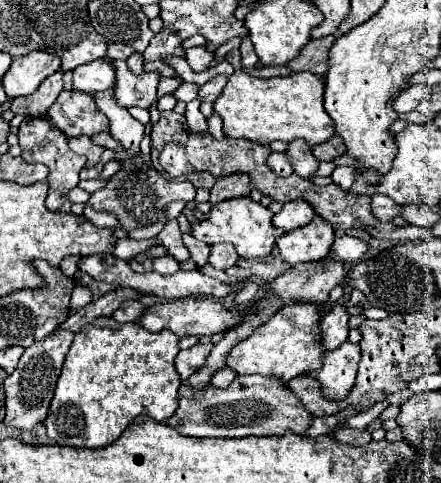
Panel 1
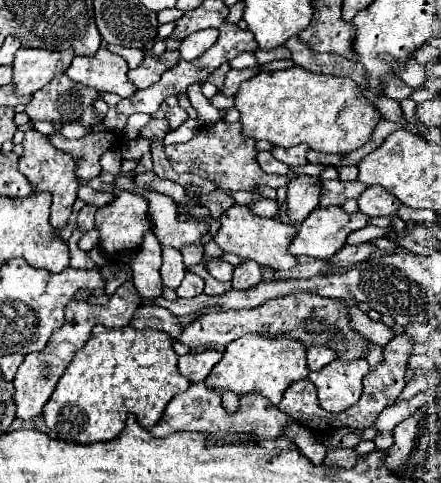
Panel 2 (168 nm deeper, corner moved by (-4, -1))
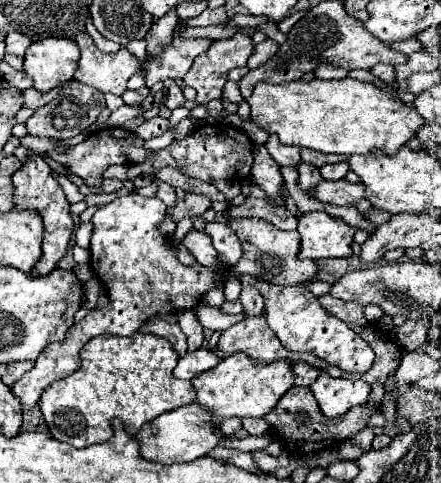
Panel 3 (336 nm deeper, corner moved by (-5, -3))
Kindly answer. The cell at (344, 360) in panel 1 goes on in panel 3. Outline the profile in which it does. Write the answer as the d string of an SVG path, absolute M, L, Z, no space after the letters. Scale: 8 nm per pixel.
M321 372L311 386L321 412L327 418L343 416L349 408L365 404L371 394L371 386L359 378L333 378Z

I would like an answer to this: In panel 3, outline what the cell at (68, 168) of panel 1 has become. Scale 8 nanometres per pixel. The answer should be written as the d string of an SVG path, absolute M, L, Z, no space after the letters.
M29 150L27 160L23 162L23 166L13 174L13 184L15 184L15 206L21 210L37 210L43 218L45 224L45 232L43 232L43 256L41 262L35 266L35 276L43 276L47 272L51 272L57 262L65 256L67 252L67 244L73 232L73 220L71 220L71 212L69 212L69 202L63 194L61 184L57 182L57 178L53 176L51 166L45 162L45 158L33 150Z

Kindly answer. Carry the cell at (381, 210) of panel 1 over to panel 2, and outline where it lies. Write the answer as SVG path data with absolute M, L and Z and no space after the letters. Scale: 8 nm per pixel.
M316 208L300 224L288 250L292 256L330 260L340 248L344 248L348 234L364 228L368 220L370 216L362 212L346 214L342 208Z

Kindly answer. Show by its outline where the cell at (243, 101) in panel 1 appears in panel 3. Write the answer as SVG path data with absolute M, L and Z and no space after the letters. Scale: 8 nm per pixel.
M313 78L311 82L293 80L285 84L257 82L247 104L251 106L251 120L267 134L277 134L281 144L311 148L325 154L353 156L369 154L375 148L385 148L387 154L395 154L423 124L423 118L415 108L393 100L373 84L355 78Z

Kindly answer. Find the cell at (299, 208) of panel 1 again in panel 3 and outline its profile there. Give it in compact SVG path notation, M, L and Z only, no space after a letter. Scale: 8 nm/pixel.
M303 162L297 166L297 172L299 172L299 186L307 194L311 194L315 190L315 186L323 180L319 174L319 168L311 168L309 164L303 164Z

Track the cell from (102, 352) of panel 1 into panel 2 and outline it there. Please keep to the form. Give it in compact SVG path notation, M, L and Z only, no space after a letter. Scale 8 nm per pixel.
M96 326L46 402L42 410L46 426L58 440L78 444L116 438L130 412L138 416L142 428L152 428L162 418L166 404L190 386L176 364L178 354L172 350L172 338L166 332L152 328L136 330L132 326L118 330Z

